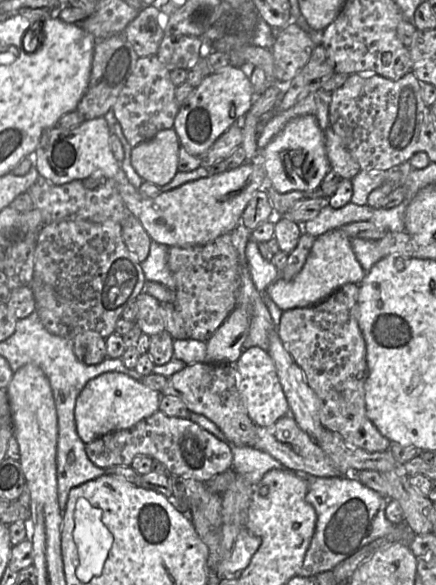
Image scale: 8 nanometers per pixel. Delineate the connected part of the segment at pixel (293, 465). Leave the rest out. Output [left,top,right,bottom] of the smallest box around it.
[253,413,344,477]

